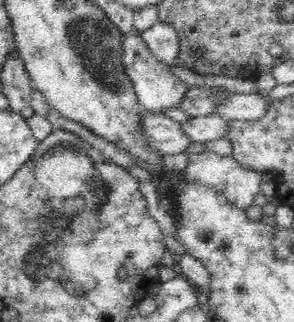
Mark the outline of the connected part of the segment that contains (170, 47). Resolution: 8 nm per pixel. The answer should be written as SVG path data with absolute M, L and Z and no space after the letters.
M159 20L142 31L141 37L161 62L176 65L180 44L178 29L174 27L174 23Z

